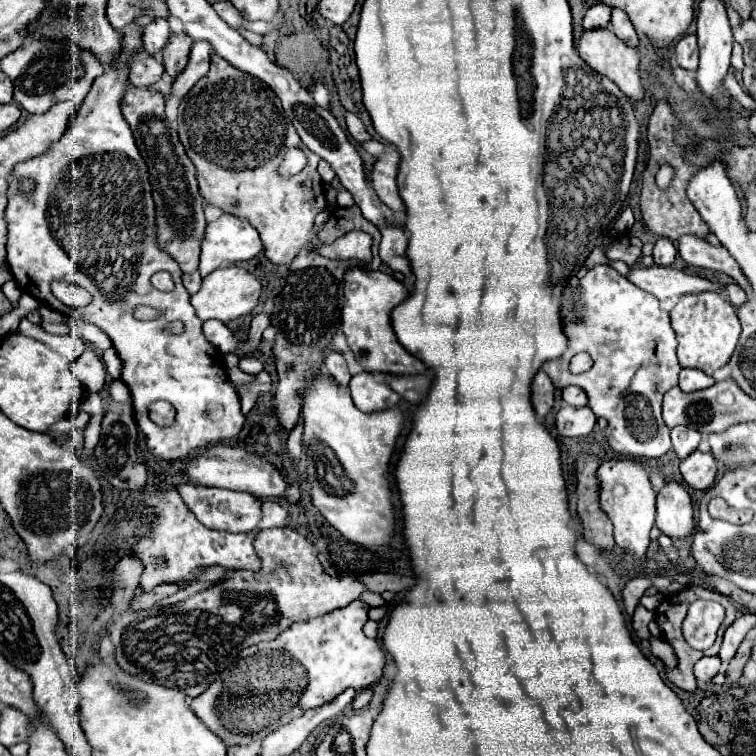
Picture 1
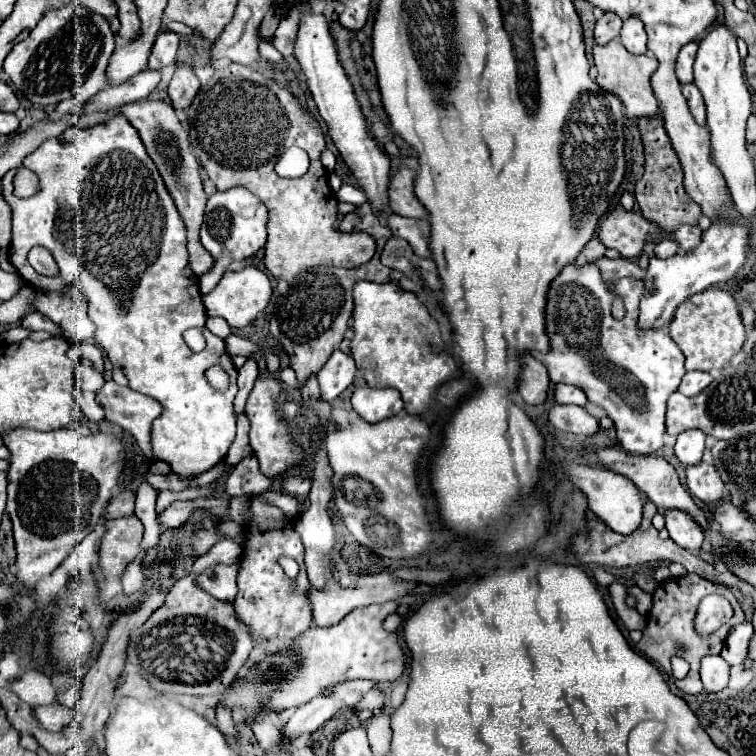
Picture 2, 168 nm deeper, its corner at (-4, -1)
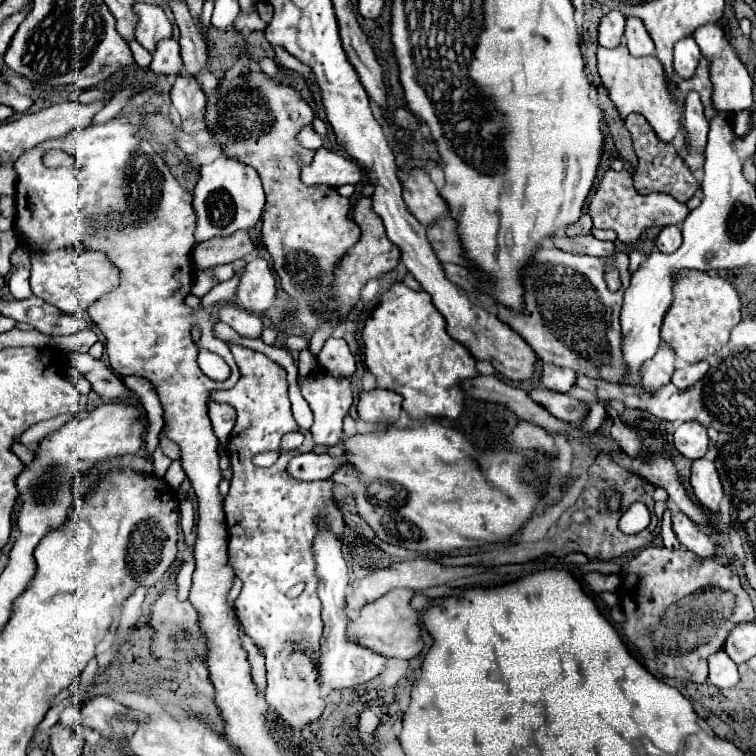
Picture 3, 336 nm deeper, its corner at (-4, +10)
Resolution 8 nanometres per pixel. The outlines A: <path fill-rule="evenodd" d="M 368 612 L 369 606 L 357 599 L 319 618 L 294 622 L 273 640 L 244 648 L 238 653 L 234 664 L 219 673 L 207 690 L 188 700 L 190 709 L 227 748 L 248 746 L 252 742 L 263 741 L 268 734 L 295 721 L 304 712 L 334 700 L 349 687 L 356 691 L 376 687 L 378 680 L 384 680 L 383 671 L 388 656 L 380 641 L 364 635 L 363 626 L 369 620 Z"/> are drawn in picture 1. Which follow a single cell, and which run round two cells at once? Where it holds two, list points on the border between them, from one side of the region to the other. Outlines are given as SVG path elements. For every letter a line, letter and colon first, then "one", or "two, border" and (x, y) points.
A: one

